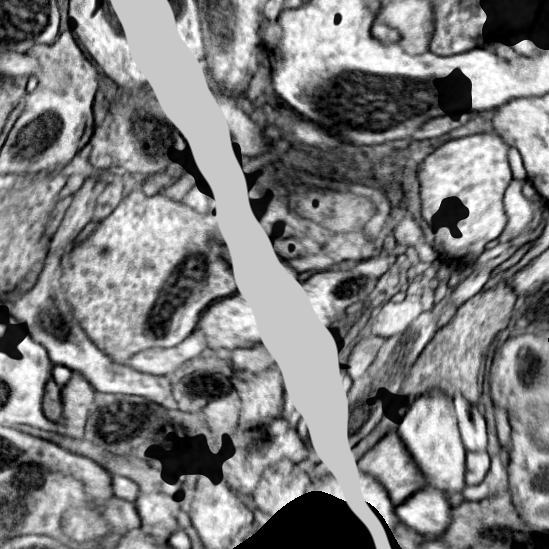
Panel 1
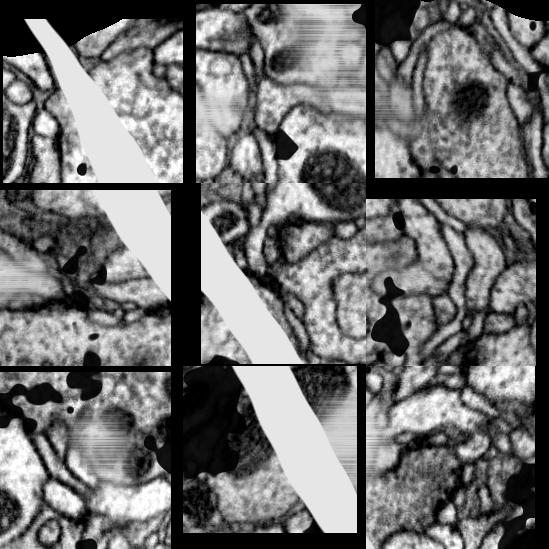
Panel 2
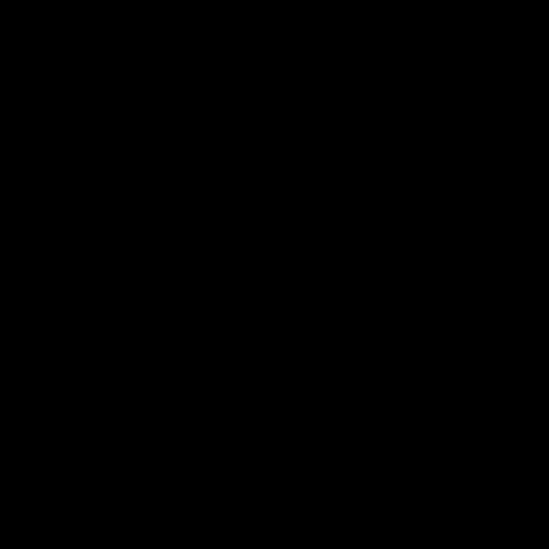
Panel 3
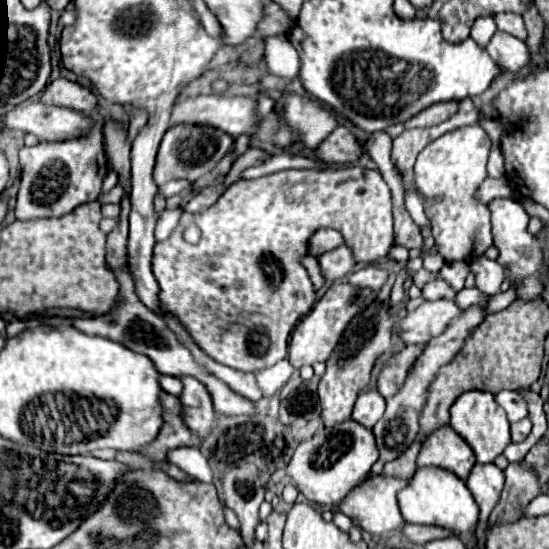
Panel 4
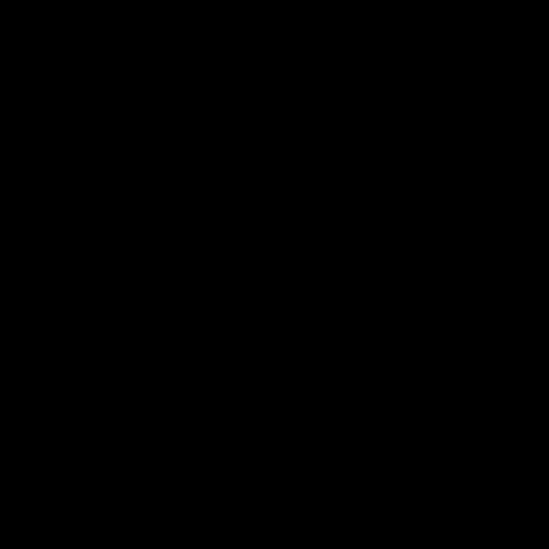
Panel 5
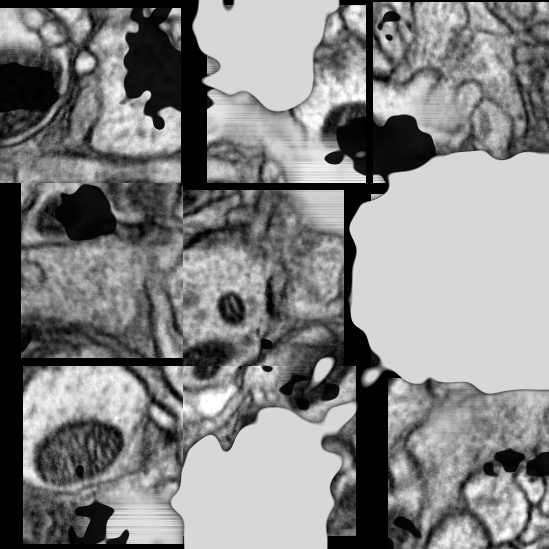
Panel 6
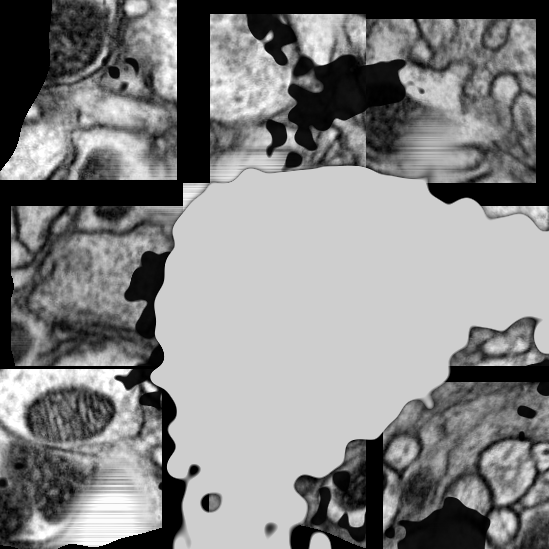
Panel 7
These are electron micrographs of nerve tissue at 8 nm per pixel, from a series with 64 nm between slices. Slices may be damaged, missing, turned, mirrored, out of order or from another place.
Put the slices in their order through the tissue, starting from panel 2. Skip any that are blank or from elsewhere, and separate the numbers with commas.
2, 6, 7, 4, 1

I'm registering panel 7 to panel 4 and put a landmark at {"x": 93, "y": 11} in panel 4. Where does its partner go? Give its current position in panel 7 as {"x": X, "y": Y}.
{"x": 156, "y": 5}

